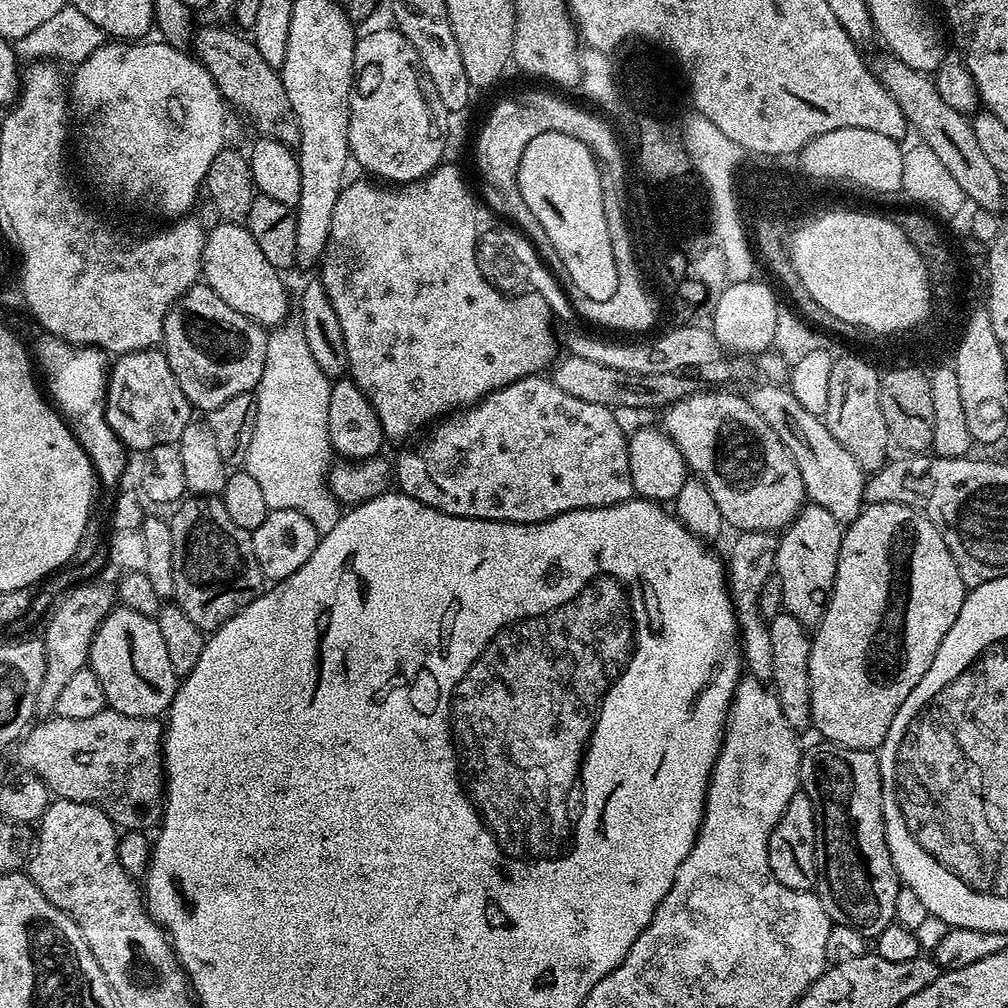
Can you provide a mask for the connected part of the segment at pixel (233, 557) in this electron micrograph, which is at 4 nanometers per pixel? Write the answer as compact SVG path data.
M189 495L175 505L176 513L170 516L174 534L174 604L185 612L191 622L205 634L211 634L220 628L236 612L242 611L250 602L254 602L266 591L266 581L254 558L252 533L242 530L226 514L226 506L219 495Z

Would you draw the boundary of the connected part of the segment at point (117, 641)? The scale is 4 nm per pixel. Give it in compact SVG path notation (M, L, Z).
M123 606L113 607L94 634L88 664L98 674L98 682L102 682L111 711L130 718L160 718L172 707L178 677L153 617Z

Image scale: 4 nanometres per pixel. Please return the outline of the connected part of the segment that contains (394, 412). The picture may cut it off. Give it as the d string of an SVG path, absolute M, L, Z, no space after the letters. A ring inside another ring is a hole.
M448 163L437 164L433 172L420 180L413 180L411 184L381 186L379 183L367 184L364 180L356 180L353 184L352 181L345 183L338 194L338 202L334 202L330 238L326 242L326 250L318 265L318 279L330 298L330 306L334 306L334 314L338 314L338 322L342 326L342 338L346 338L347 375L374 406L382 422L384 435L389 441L404 440L407 436L414 435L416 428L422 427L427 420L435 421L437 418L447 417L453 410L463 410L477 404L482 397L490 395L496 388L527 376L543 373L558 356L556 332L552 329L554 317L547 302L537 294L529 294L530 296L524 296L521 300L509 298L491 284L476 265L478 248L476 244L472 245L472 235L476 236L478 232L476 200L472 197L467 182L460 177L459 170Z

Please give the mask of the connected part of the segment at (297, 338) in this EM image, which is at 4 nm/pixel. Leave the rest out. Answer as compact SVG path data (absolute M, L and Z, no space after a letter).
M288 323L268 332L266 366L254 389L254 438L250 438L250 450L246 450L242 468L257 480L269 510L298 510L323 534L334 530L342 515L342 505L328 487L330 461L334 456L328 437L332 384L318 370L318 362L314 362L314 354L306 346L304 329L299 323Z

